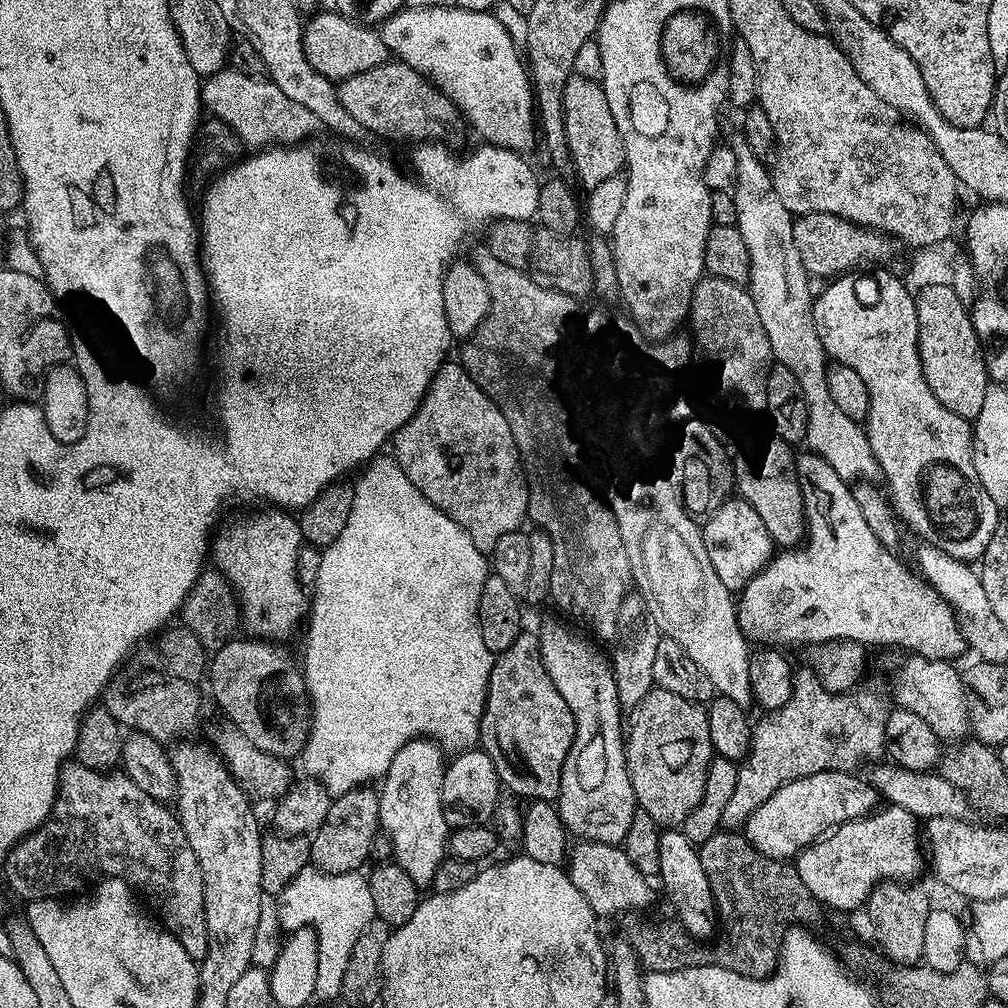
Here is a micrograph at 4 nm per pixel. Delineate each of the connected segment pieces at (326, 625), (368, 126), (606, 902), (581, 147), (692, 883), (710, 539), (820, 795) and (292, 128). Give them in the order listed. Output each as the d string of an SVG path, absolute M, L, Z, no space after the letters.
M388 454L376 456L373 460L368 461L359 473L360 481L354 484L352 488L352 497L354 498L354 506L350 506L350 518L346 518L346 526L342 529L342 534L338 534L338 538L333 544L321 551L321 566L318 569L317 580L314 585L316 597L313 595L310 600L310 615L306 620L306 629L308 633L304 636L304 664L302 660L302 671L304 673L304 684L308 688L308 699L310 701L310 723L308 726L308 740L304 744L304 751L300 753L299 763L304 763L304 768L311 779L316 780L328 791L328 795L335 798L347 791L354 790L358 786L371 785L376 780L379 781L385 774L386 770L390 770L390 762L394 762L394 754L398 754L398 750L402 750L402 746L406 746L406 742L411 740L419 740L421 738L431 738L440 745L441 749L448 754L459 754L477 747L480 738L480 719L484 713L484 703L486 702L486 694L488 693L488 683L490 682L490 670L492 669L492 661L494 654L486 646L486 642L482 642L482 626L478 622L478 602L482 598L482 586L486 582L486 578L490 575L490 560L485 553L478 550L478 546L474 546L474 542L470 538L470 534L466 534L466 530L462 530L462 526L458 526L458 522L454 522L442 510L434 507L425 496L420 493L414 486L414 482L410 482L410 478L406 478L406 474L402 470L402 466L395 458Z
M396 58L382 66L374 66L374 70L339 81L338 91L346 114L350 114L368 134L377 132L380 136L411 142L449 142L456 132L466 128L466 121L452 99Z
M581 839L571 845L566 856L566 871L570 882L578 886L578 894L586 898L597 917L616 916L619 912L632 912L635 908L644 908L652 900L652 888L649 877L643 876L626 858L623 847L603 844L598 841Z
M575 74L566 82L564 113L566 142L572 155L571 171L576 172L585 189L594 189L625 167L624 143L622 134L618 134L618 122L614 122L614 114L610 114L610 102L606 102L603 87L595 80Z
M682 830L661 831L658 837L658 862L660 863L658 883L664 887L664 892L668 895L673 910L676 911L675 919L697 940L707 941L717 931L718 913L710 878L706 878L706 870L702 870L697 845L691 844Z
M739 498L725 500L718 510L703 521L702 531L706 554L710 554L710 566L714 566L714 574L722 581L722 586L733 594L739 593L753 576L757 576L774 555L774 545L766 526L762 526L762 518L758 518L758 510L750 506L750 502Z
M823 772L798 778L770 794L742 825L742 834L762 854L775 860L791 861L803 848L821 836L859 816L876 811L882 797L867 779L850 772Z
M221 70L207 77L200 85L200 103L236 135L241 145L248 147L249 144L252 150L263 150L269 146L300 146L311 141L308 139L322 128L312 111L286 98L286 94L282 94L271 80L233 70Z

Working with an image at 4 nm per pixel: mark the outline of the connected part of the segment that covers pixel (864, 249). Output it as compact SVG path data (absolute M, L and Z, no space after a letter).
M811 212L805 216L796 216L794 220L794 242L798 246L798 254L802 258L802 266L808 271L809 277L828 276L824 278L839 278L851 273L860 263L884 264L898 249L897 241L873 228L864 228L860 224L850 222L846 218L838 218L834 214Z

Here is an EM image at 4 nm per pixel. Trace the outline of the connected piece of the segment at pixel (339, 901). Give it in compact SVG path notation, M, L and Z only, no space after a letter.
M313 866L303 868L279 893L277 916L285 931L312 928L318 942L318 975L315 997L332 1000L342 994L342 977L358 935L374 920L374 898L367 877L361 871L330 874Z

